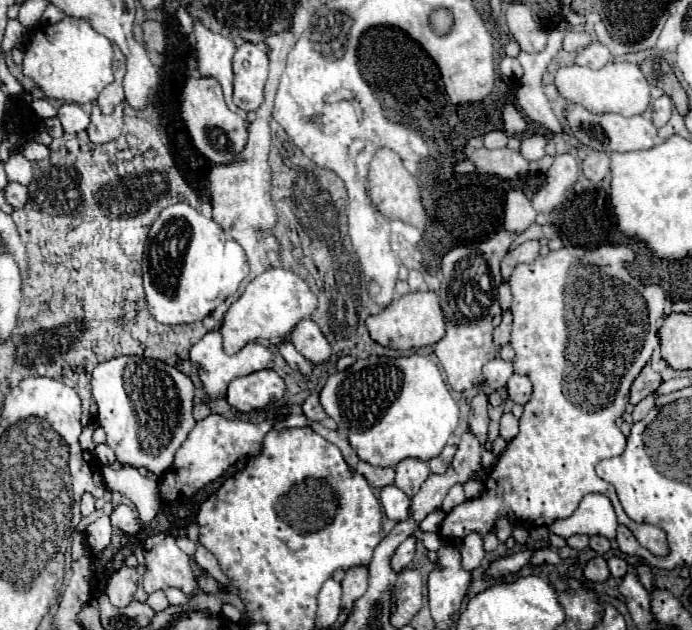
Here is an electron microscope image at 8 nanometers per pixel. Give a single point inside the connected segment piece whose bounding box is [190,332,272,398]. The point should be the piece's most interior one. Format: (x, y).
(217, 369)

